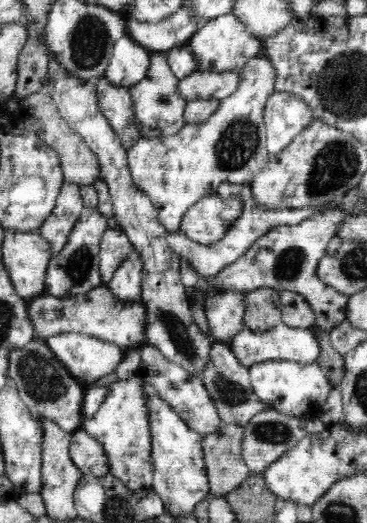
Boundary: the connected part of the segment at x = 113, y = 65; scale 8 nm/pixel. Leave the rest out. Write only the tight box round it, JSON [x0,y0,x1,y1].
[103,34,150,88]

